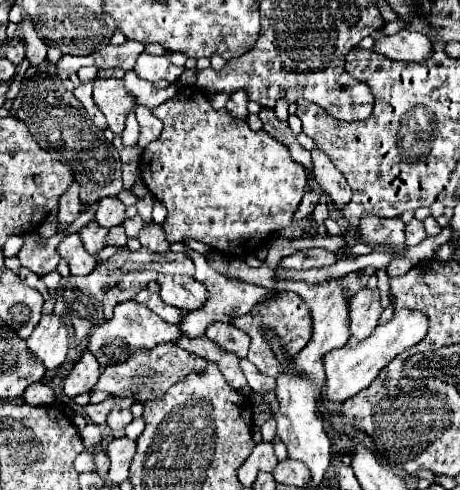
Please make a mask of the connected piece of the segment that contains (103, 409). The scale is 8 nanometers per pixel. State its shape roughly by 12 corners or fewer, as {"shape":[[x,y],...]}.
{"shape":[[109,397],[97,405],[85,405],[85,415],[95,425],[105,425],[111,407],[125,409],[133,401]]}

